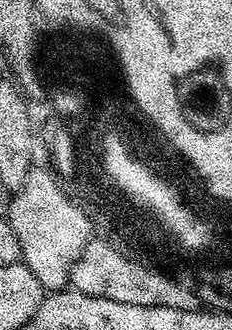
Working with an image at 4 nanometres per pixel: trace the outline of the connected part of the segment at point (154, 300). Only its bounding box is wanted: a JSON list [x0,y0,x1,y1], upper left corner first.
[69,236,196,309]

